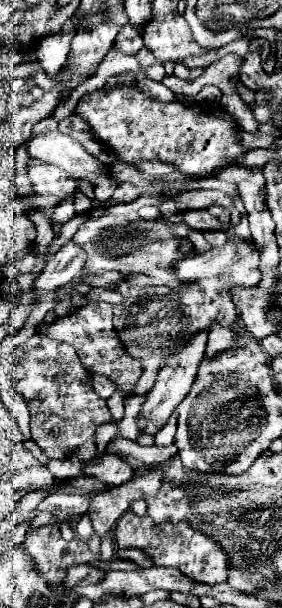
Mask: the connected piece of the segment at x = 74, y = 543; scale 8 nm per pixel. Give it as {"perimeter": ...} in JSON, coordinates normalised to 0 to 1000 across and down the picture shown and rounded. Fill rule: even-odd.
{"perimeter":[[[156,863],[106,870],[92,877],[85,900],[135,926],[142,946],[177,962],[191,962],[191,969],[213,965],[213,942],[227,942],[227,936],[270,926],[319,926],[348,919],[326,913],[305,890],[291,887],[227,890],[206,863]]]}

